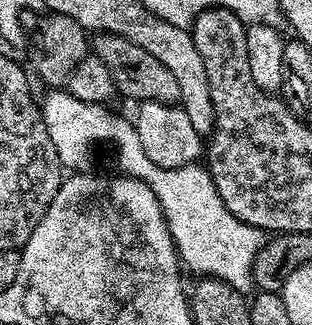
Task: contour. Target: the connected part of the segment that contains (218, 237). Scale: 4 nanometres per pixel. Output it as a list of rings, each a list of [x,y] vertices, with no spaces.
[[[63,88],[52,89],[48,94],[51,95],[44,102],[41,102],[43,119],[45,120],[45,128],[49,132],[49,140],[53,140],[53,144],[57,148],[57,156],[64,167],[85,167],[83,165],[86,164],[87,157],[91,154],[91,146],[97,145],[102,138],[108,138],[115,145],[115,158],[119,161],[120,168],[123,169],[120,171],[124,175],[141,179],[153,192],[153,196],[157,196],[171,238],[175,241],[180,263],[186,269],[188,266],[189,269],[196,270],[196,275],[219,278],[234,290],[247,292],[250,291],[249,288],[252,289],[251,269],[257,252],[263,247],[265,241],[264,231],[237,220],[237,216],[233,216],[227,211],[221,196],[217,192],[217,188],[213,184],[211,174],[202,165],[192,164],[181,168],[169,168],[168,170],[161,168],[157,164],[153,164],[153,160],[149,160],[149,156],[145,156],[145,152],[141,148],[141,136],[137,136],[134,121],[127,119],[126,122],[125,119],[110,114],[107,111],[108,107],[98,102],[86,103],[77,100]]]

